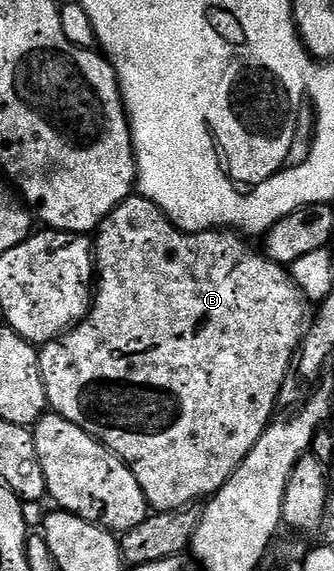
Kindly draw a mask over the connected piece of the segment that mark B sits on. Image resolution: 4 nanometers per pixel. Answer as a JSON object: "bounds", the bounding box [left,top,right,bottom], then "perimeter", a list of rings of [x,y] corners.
{"bounds":[38,194,308,512],"perimeter":[[[131,194],[115,212],[108,214],[98,225],[93,237],[96,295],[90,305],[89,314],[55,340],[41,345],[38,353],[47,405],[57,415],[80,426],[88,435],[100,441],[108,451],[116,453],[132,470],[132,474],[136,474],[136,482],[140,482],[140,490],[144,490],[146,503],[154,512],[189,509],[197,500],[205,501],[225,486],[230,475],[240,466],[240,462],[244,462],[252,446],[256,446],[266,427],[275,419],[274,408],[279,407],[280,386],[302,340],[304,325],[308,320],[308,304],[301,290],[296,287],[283,265],[272,262],[259,249],[257,252],[256,249],[249,248],[241,239],[245,240],[234,230],[183,232],[151,200],[141,194]]]}

